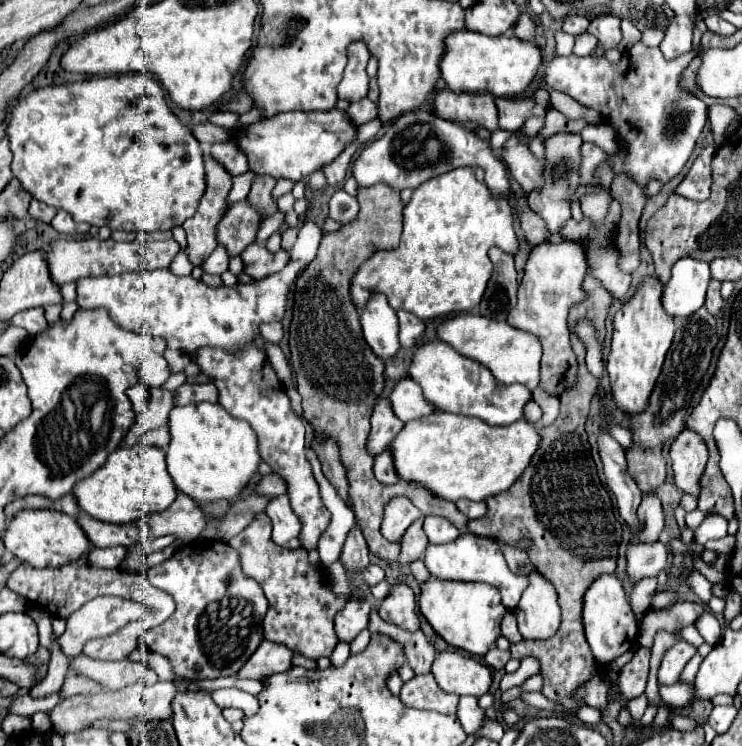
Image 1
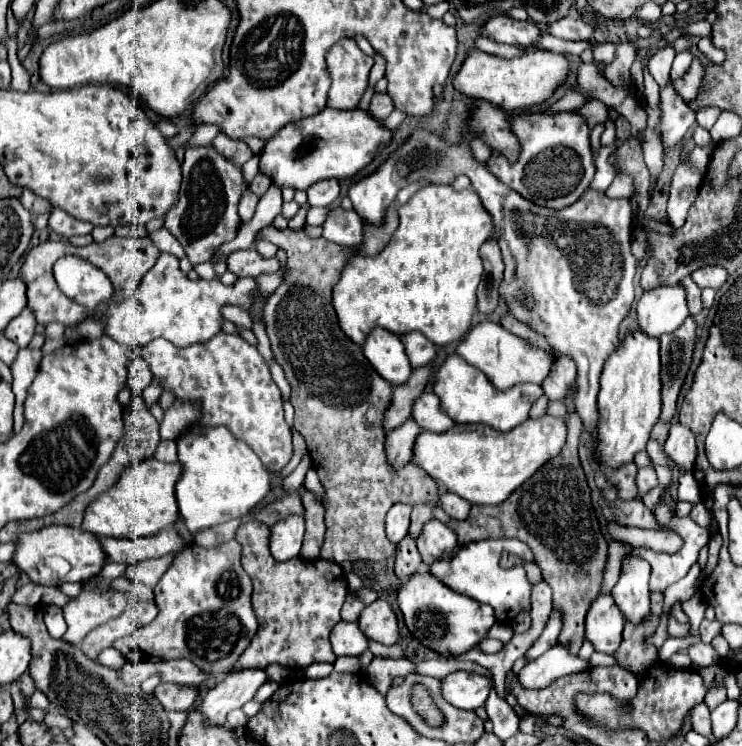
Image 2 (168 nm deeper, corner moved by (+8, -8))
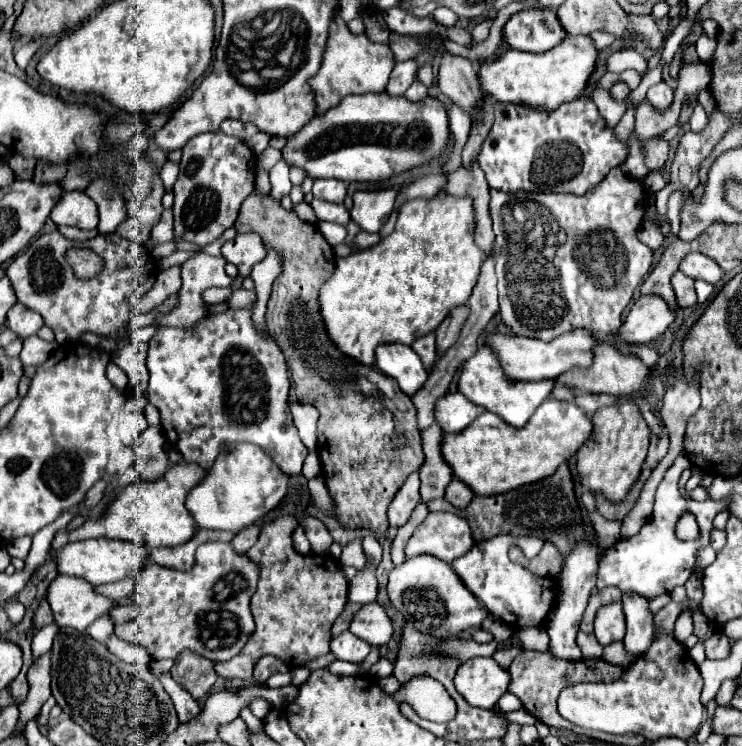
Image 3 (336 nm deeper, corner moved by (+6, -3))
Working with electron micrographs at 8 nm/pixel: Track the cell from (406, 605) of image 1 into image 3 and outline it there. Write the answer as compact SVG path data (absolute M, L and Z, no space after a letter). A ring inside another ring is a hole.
M378 602L364 604L350 624L350 632L372 646L386 646L392 638L392 622Z

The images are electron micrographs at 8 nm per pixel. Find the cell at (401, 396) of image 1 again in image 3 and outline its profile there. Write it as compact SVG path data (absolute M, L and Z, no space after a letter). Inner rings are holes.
M448 392L434 404L434 420L440 424L444 434L462 432L482 412L484 408L472 404L460 392Z

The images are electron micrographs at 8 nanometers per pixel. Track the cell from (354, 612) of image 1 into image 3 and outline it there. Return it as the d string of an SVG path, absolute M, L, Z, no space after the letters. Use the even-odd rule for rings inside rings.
M348 630L342 632L340 636L332 638L332 642L330 642L330 650L336 654L338 660L356 662L356 664L360 664L368 656L370 648L372 646L368 642L360 640L358 636L352 636Z

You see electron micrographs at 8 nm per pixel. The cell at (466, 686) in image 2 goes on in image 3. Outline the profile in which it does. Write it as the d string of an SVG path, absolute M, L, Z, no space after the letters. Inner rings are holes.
M472 658L460 664L456 678L454 678L454 686L466 698L470 706L494 708L498 698L508 690L508 680L510 680L508 670L502 670L494 658Z

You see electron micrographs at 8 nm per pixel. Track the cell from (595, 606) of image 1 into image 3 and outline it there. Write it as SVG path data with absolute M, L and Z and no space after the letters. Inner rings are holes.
M610 602L606 606L600 606L594 620L594 634L602 646L608 646L624 638L626 624L620 602Z

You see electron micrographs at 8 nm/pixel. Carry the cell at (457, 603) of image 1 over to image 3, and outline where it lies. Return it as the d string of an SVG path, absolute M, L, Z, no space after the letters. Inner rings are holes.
M414 556L402 566L394 568L390 572L388 596L390 602L404 614L408 624L412 624L420 634L432 638L458 636L480 626L488 618L488 608L484 608L484 602L476 600L476 596L468 592L450 564L444 564L434 556Z

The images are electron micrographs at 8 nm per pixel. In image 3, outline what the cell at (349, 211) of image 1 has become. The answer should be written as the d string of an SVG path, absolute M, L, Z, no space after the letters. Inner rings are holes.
M320 222L318 228L320 228L320 232L324 234L324 238L328 240L330 246L338 246L338 244L342 244L342 242L346 240L346 236L348 236L348 230L346 230L342 224Z

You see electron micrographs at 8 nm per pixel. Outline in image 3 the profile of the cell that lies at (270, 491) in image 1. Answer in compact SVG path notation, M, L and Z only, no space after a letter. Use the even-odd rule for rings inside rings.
M310 452L310 454L308 454L308 458L304 460L302 476L304 476L306 480L312 480L312 478L314 478L314 476L320 472L320 468L322 468L322 464L320 464L320 460L318 460L316 452Z

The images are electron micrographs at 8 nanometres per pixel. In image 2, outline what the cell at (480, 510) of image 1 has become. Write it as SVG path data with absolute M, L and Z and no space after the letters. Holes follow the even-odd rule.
M448 491L440 495L440 505L442 505L442 509L444 509L450 517L460 519L460 521L466 519L468 513L470 513L470 503L468 503L466 499L454 495L454 493L448 493Z

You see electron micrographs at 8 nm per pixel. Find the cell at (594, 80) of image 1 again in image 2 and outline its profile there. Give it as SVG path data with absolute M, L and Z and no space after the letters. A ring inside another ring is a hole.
M672 83L660 91L660 107L664 113L658 131L664 149L668 149L684 139L688 129L696 123L696 117L692 107L678 93L674 93Z

